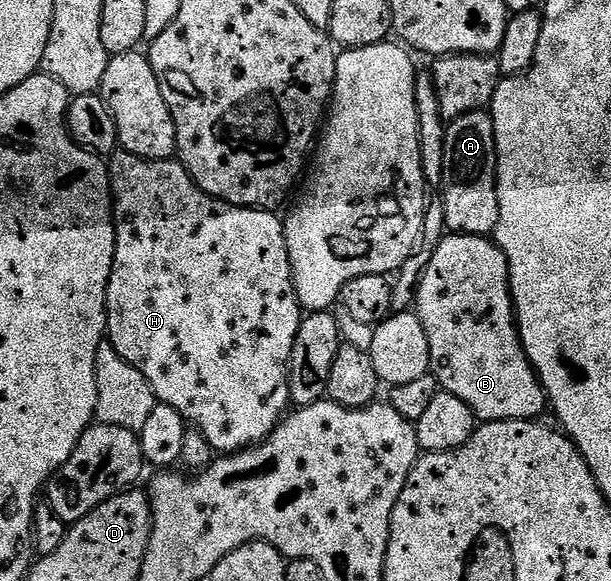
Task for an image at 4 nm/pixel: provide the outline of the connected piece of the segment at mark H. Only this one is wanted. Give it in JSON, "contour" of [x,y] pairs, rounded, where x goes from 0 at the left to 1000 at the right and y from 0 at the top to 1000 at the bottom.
{"contour":[[[205,258],[188,260],[187,267],[178,270],[177,294],[180,298],[180,329],[187,348],[187,449],[183,451],[183,472],[177,478],[177,492],[173,494],[173,578],[177,590],[190,602],[190,609],[196,609],[196,616],[203,616],[203,623],[209,623],[216,630],[223,630],[223,637],[229,637],[229,644],[236,644],[236,651],[242,651],[242,664],[249,664],[252,685],[257,694],[282,699],[282,706],[290,709],[304,721],[306,731],[316,733],[331,744],[334,754],[345,764],[349,776],[357,781],[375,781],[380,778],[393,778],[398,771],[408,771],[419,764],[427,764],[435,752],[447,747],[450,737],[462,728],[470,714],[471,704],[476,701],[475,685],[475,616],[478,613],[478,596],[488,580],[488,565],[494,559],[498,532],[488,520],[488,508],[481,503],[481,480],[478,478],[478,458],[471,444],[471,417],[468,415],[468,396],[460,377],[453,379],[450,367],[442,361],[427,358],[390,358],[383,351],[368,351],[363,344],[352,344],[342,337],[334,327],[327,327],[321,320],[321,313],[311,303],[311,294],[300,284],[291,281],[290,274],[277,275],[237,275],[227,269],[218,269],[216,263]]]}

